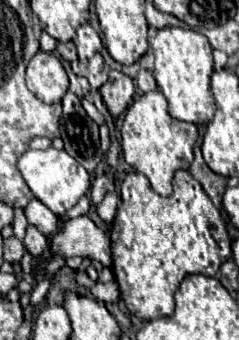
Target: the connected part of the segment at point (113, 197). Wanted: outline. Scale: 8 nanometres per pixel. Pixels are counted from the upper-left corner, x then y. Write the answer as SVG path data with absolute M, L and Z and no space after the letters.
M107 192L103 202L97 206L97 214L103 222L111 222L115 218L115 212L117 212L117 204L119 204L119 196L115 192Z

